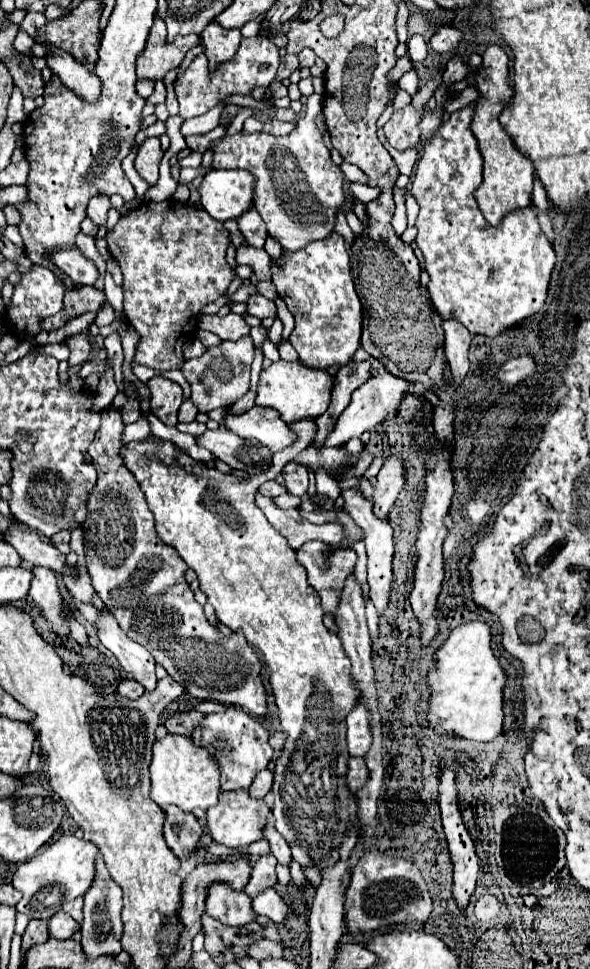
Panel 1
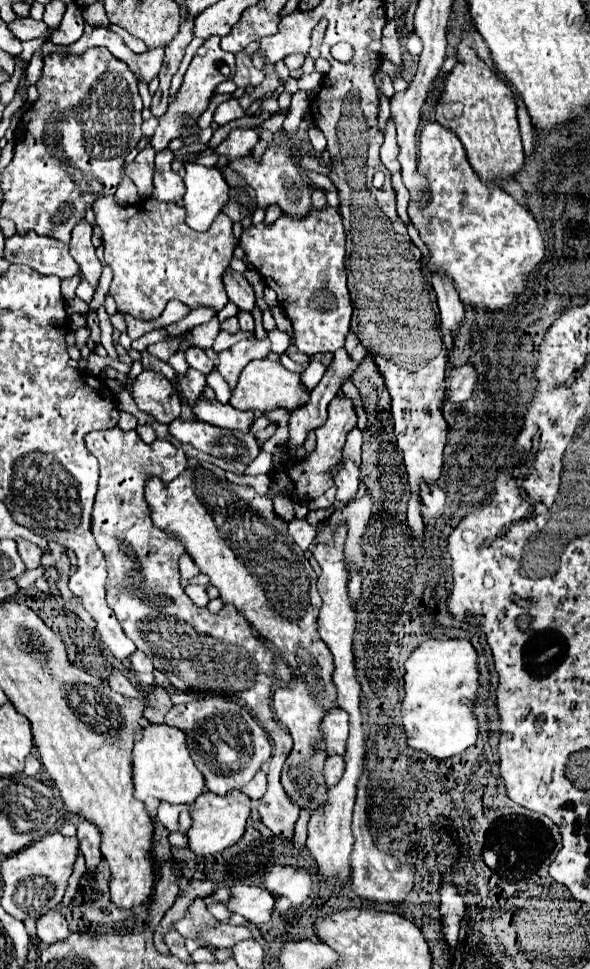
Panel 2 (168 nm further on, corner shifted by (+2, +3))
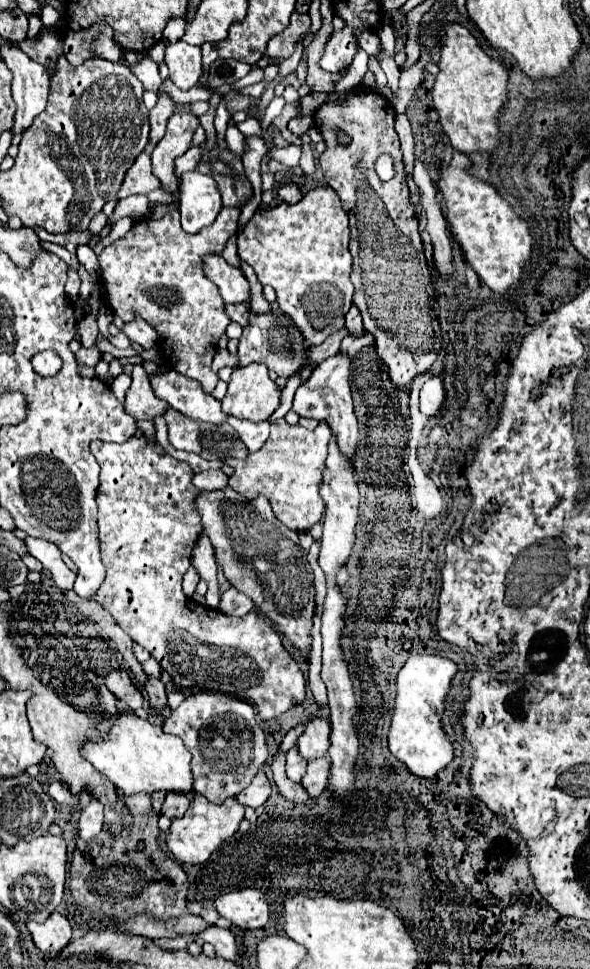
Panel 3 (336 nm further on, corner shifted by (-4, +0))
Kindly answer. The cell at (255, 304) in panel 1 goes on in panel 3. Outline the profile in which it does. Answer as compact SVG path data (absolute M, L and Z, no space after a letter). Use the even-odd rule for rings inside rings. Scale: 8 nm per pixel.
M207 255L207 261L203 261L203 273L207 273L207 279L219 287L225 303L249 301L249 283L241 269L229 265L221 255Z

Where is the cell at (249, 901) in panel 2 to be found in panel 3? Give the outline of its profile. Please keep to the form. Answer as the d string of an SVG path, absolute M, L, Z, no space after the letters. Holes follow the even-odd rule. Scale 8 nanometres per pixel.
M241 889L221 895L215 899L215 909L239 929L259 929L265 927L269 919L269 905L265 895L257 889Z

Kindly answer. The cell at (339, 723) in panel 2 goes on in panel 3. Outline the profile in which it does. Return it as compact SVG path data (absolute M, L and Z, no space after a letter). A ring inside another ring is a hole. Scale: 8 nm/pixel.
M313 719L305 725L303 733L299 735L295 747L299 751L299 755L303 755L303 759L317 759L317 757L325 757L327 749L329 749L329 737L331 737L331 725L327 719Z

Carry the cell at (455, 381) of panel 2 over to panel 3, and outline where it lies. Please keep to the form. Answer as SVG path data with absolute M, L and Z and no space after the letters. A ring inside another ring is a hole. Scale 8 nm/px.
M429 377L419 389L419 411L427 417L435 417L443 403L443 377Z

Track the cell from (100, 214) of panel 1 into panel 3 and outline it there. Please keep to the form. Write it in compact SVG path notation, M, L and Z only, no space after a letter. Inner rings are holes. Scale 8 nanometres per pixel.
M225 207L221 209L221 213L217 215L215 223L203 227L203 231L189 235L181 229L179 225L179 217L175 209L169 209L159 221L155 219L141 219L137 223L133 223L133 227L129 229L129 233L121 239L117 239L113 245L105 247L99 253L99 267L101 267L101 275L99 275L99 283L105 289L105 301L111 303L113 313L117 317L121 317L125 323L133 321L133 317L141 317L145 319L157 333L159 333L159 346L167 364L173 370L201 383L206 393L211 393L219 381L219 377L211 371L211 364L217 343L221 339L221 335L225 333L227 325L229 325L229 317L223 309L223 299L219 295L219 289L203 275L201 269L201 259L205 255L211 253L221 253L227 239L231 235L237 233L237 221L239 221L239 209L237 207Z

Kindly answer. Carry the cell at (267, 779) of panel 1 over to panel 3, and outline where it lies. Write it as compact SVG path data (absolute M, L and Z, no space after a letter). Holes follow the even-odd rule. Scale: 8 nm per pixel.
M259 771L253 777L253 781L237 795L237 801L241 805L247 805L247 807L257 809L257 807L265 805L265 801L269 799L269 795L271 795L271 783L269 783L267 775L263 771Z

